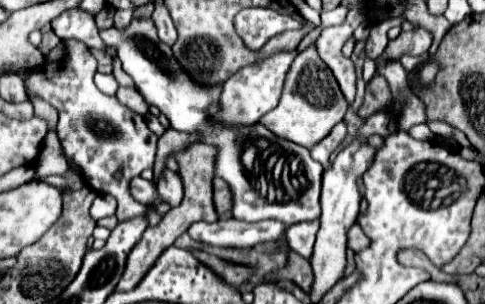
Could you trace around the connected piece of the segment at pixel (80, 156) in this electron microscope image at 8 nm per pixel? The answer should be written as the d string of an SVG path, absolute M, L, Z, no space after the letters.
M66 40L66 54L58 62L44 60L32 68L24 80L28 98L42 98L52 104L58 114L58 140L82 170L88 186L98 194L110 194L118 200L116 218L128 220L146 212L146 206L130 198L128 182L142 170L154 166L158 136L148 128L146 118L122 106L116 98L102 94L94 84L96 58L78 40Z

